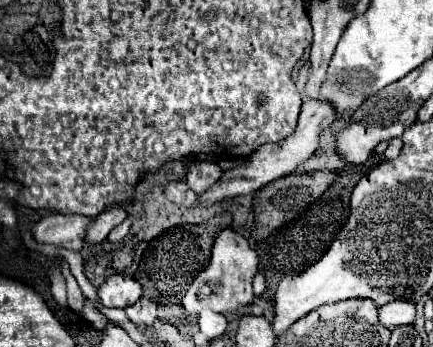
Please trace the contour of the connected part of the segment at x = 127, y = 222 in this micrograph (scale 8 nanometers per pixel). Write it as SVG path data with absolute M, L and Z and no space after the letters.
M126 217L120 225L116 225L116 227L108 233L108 239L110 239L110 241L120 241L122 237L126 237L126 235L128 235L130 227L132 227L132 217Z

